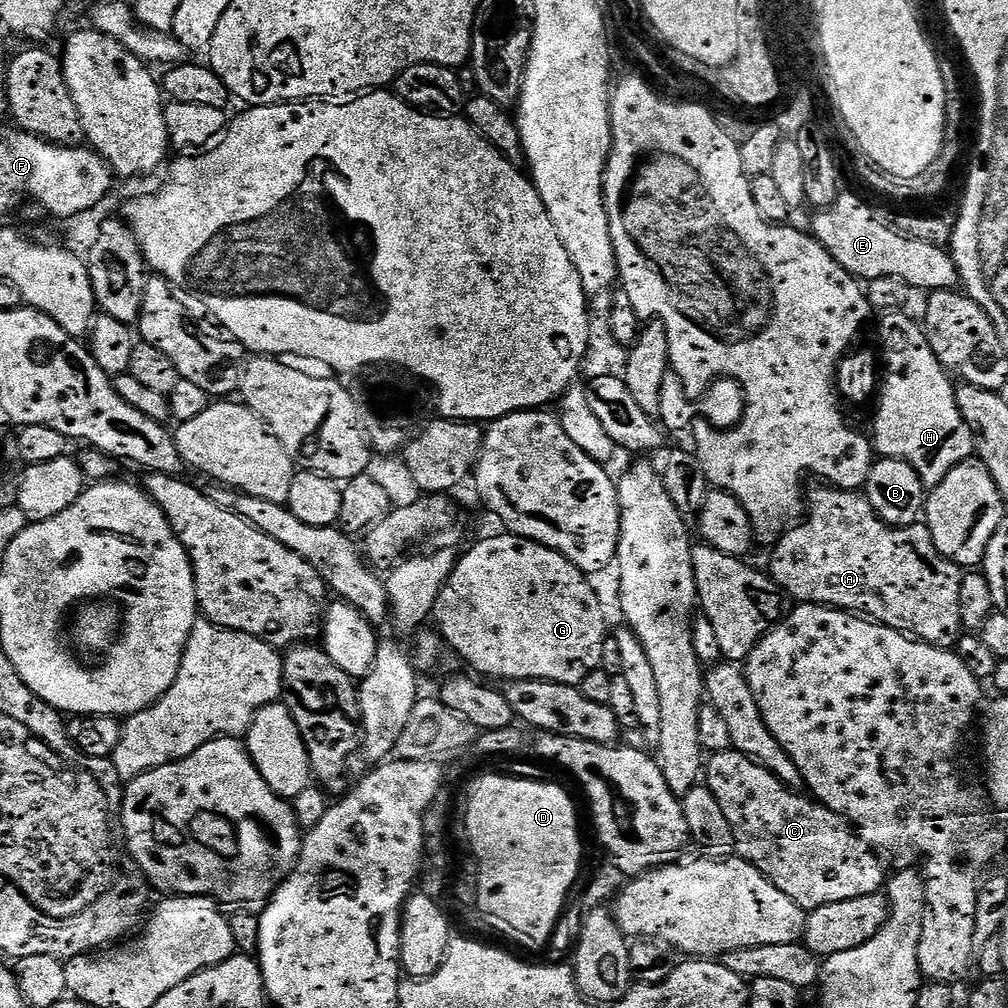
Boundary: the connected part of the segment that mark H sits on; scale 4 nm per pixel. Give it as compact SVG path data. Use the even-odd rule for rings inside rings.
M897 310L879 317L878 340L883 347L884 364L890 370L890 375L886 377L884 387L880 390L880 403L876 405L870 439L881 457L904 460L914 466L925 489L931 490L939 486L942 478L946 478L946 474L950 474L954 466L958 466L963 460L973 459L976 443L970 426L966 426L966 418L962 418L962 410L958 410L953 377L944 371L934 350L930 350L930 342L923 327L917 321L915 324L908 314L907 311Z

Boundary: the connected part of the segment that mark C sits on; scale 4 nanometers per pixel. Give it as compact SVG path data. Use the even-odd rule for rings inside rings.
M727 750L724 752L713 752L706 760L706 787L712 791L714 798L718 798L718 806L722 806L722 814L726 814L726 822L730 822L732 827L732 835L737 841L753 840L754 843L760 844L760 848L764 851L764 856L768 861L762 864L762 871L765 876L769 876L778 886L778 890L782 890L782 894L786 894L786 898L790 898L795 904L803 908L805 913L810 913L815 908L826 906L830 902L846 902L850 898L862 898L863 896L877 895L885 887L886 871L884 872L884 864L879 860L877 853L874 851L872 844L868 842L860 834L853 825L849 824L844 817L839 816L834 810L827 808L825 804L817 802L811 795L803 794L797 789L789 788L784 784L769 768L764 768L757 760L752 760L742 752L735 750Z

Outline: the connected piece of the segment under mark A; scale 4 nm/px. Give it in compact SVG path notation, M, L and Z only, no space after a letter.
M820 486L824 488L807 489L806 515L799 521L800 525L789 527L784 535L775 541L776 549L772 552L772 569L770 575L782 591L789 597L792 596L800 604L822 604L830 608L839 608L853 614L863 614L877 624L884 624L926 644L937 644L939 648L952 648L962 635L960 623L960 595L962 594L962 569L953 560L947 560L934 546L934 538L930 534L927 523L917 522L909 524L906 528L894 528L885 522L881 516L870 506L867 495L856 490L838 488L835 486Z

